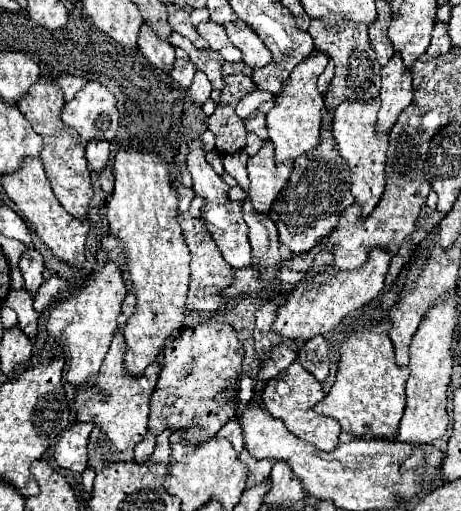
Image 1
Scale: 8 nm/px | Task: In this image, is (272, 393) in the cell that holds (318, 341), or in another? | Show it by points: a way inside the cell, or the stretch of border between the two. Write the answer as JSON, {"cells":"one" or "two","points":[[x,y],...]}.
{"cells":"two","points":[[298,359],[301,366],[307,372],[313,374],[321,383]]}

